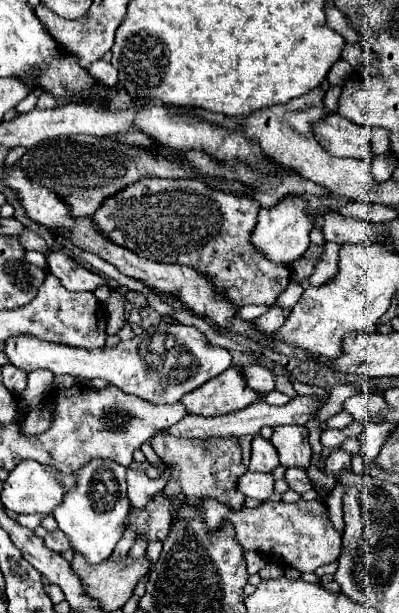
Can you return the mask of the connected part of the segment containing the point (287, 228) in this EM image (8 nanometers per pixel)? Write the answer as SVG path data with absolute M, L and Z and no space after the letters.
M286 196L284 200L280 200L278 204L274 204L272 208L260 208L258 214L258 224L254 228L252 234L252 244L272 262L282 262L292 266L294 260L298 260L308 244L310 244L310 230L314 228L312 222L312 214L308 210L308 202L302 196Z

